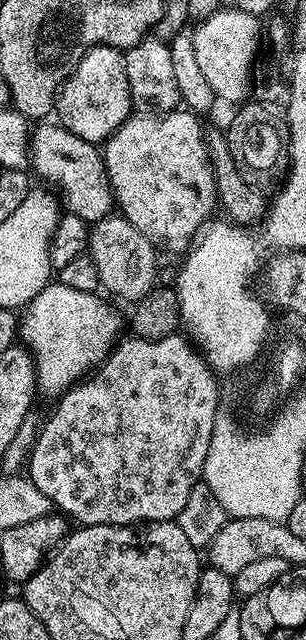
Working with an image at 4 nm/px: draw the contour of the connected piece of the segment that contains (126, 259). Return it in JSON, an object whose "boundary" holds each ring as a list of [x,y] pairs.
{"boundary":[[[109,216],[95,223],[88,236],[86,252],[94,260],[94,268],[98,268],[101,287],[105,291],[108,289],[109,295],[117,294],[120,298],[135,300],[146,296],[146,292],[150,292],[157,285],[157,247],[122,216]]]}

